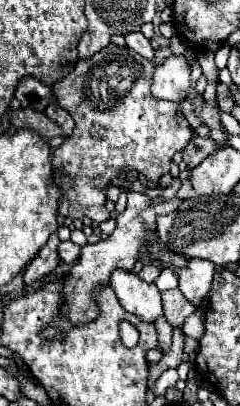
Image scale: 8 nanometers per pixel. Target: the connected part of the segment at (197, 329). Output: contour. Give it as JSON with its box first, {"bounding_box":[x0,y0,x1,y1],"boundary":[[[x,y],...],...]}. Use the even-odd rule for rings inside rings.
{"bounding_box":[185,309,205,339],"boundary":[[[197,309],[191,317],[187,317],[185,321],[185,335],[191,337],[191,339],[201,339],[203,335],[203,319],[205,319],[205,313],[201,309]]]}

